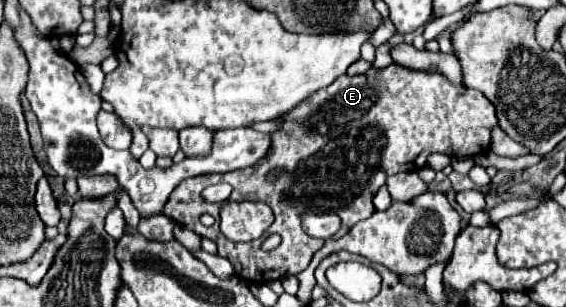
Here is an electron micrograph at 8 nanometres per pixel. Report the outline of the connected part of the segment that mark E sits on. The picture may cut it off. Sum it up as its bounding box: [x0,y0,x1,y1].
[161,63,497,283]

